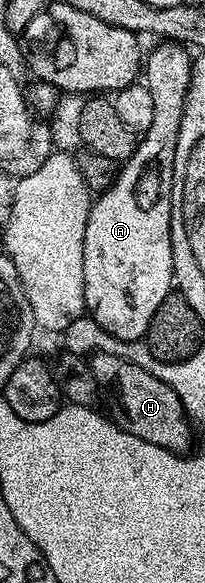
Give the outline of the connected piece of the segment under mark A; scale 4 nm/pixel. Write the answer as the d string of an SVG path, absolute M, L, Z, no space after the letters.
M137 142L134 153L123 160L116 180L95 196L86 223L86 241L82 249L84 262L84 306L92 314L95 326L121 343L143 340L148 326L162 301L173 290L172 248L172 185L177 170L176 144Z

